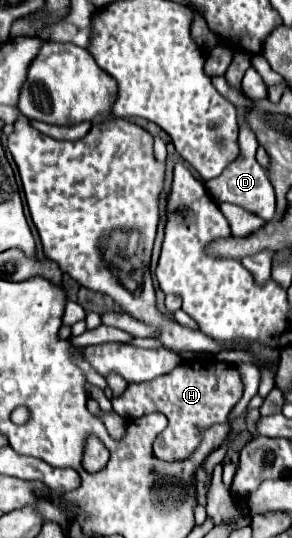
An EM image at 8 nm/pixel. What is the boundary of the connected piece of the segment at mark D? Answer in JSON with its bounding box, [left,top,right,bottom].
[206,120,276,220]

